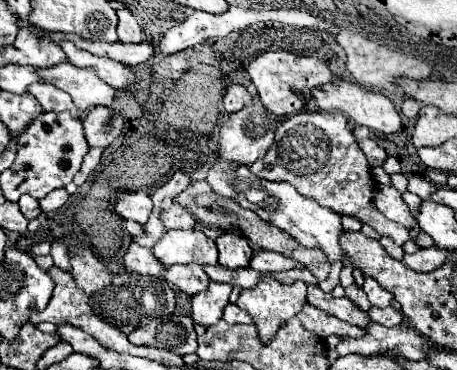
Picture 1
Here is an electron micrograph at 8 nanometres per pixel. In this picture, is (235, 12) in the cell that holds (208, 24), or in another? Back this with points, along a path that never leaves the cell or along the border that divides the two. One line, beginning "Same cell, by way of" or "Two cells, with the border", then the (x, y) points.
Same cell, by way of (222, 20)

